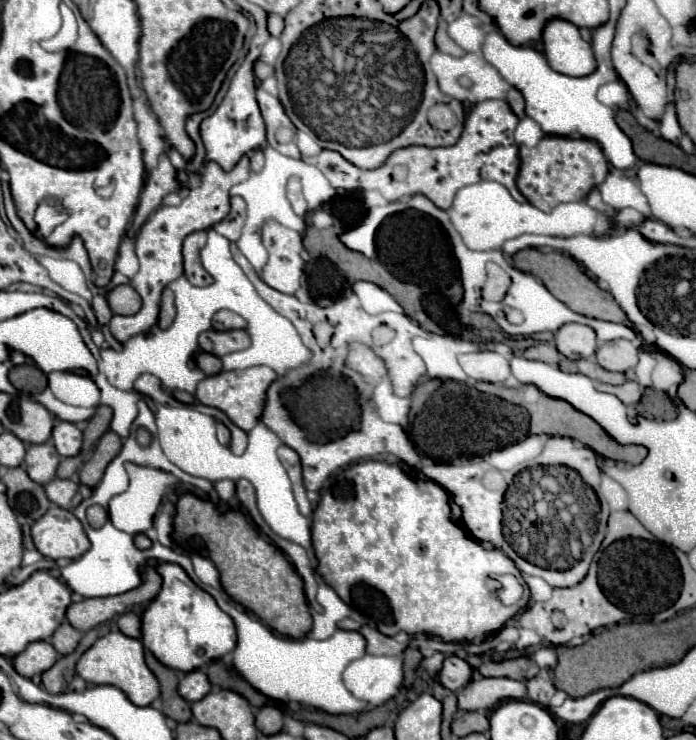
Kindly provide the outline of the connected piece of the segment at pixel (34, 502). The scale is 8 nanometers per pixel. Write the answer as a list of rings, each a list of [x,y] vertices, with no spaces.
[[[23,467],[9,469],[3,477],[3,483],[7,487],[9,505],[23,523],[33,523],[47,513],[51,501],[45,497],[45,489],[37,485]]]

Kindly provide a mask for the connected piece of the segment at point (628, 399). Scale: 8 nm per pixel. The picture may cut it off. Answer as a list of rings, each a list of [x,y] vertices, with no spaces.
[[[595,381],[595,387],[599,391],[605,391],[605,393],[613,393],[617,395],[625,405],[635,405],[639,403],[641,395],[643,395],[643,387],[635,381],[625,381],[623,385],[607,385],[607,383],[599,383]]]

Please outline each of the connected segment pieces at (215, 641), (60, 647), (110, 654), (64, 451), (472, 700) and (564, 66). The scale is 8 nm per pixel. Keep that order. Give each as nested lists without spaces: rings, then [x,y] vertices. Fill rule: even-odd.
[[[161,563],[157,571],[163,577],[163,587],[149,603],[149,609],[143,613],[143,645],[163,665],[185,673],[201,669],[207,663],[233,651],[237,643],[235,623],[227,613],[219,609],[215,599],[199,585],[195,585],[185,569],[175,563]]]
[[[63,621],[63,623],[59,625],[59,629],[53,633],[51,643],[53,643],[53,647],[57,649],[57,653],[67,655],[67,653],[73,653],[73,651],[75,651],[81,635],[83,635],[81,631],[73,629],[67,621]]]
[[[111,631],[95,641],[91,649],[87,649],[77,661],[77,673],[93,685],[115,685],[119,687],[131,703],[145,707],[151,705],[153,699],[159,697],[159,681],[149,671],[145,663],[145,649],[139,639],[125,637],[121,631]]]
[[[59,421],[53,427],[53,443],[63,457],[73,457],[81,451],[83,433],[69,421]]]
[[[479,677],[467,687],[457,691],[459,709],[463,711],[489,711],[503,699],[525,699],[527,687],[523,681],[507,677]]]
[[[553,19],[545,25],[543,51],[557,73],[583,77],[595,71],[591,45],[581,37],[579,29],[565,19]]]

